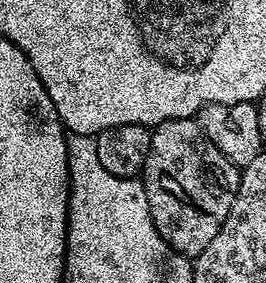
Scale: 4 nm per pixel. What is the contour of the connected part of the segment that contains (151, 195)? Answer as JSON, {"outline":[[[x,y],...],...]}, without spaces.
{"outline":[[[195,119],[167,120],[152,128],[150,154],[144,163],[142,179],[150,218],[156,227],[156,235],[169,244],[173,253],[187,258],[195,258],[214,242],[214,234],[222,230],[226,218],[230,214],[230,206],[234,206],[234,198],[238,194],[241,169],[230,163],[227,156],[206,138]]]}

